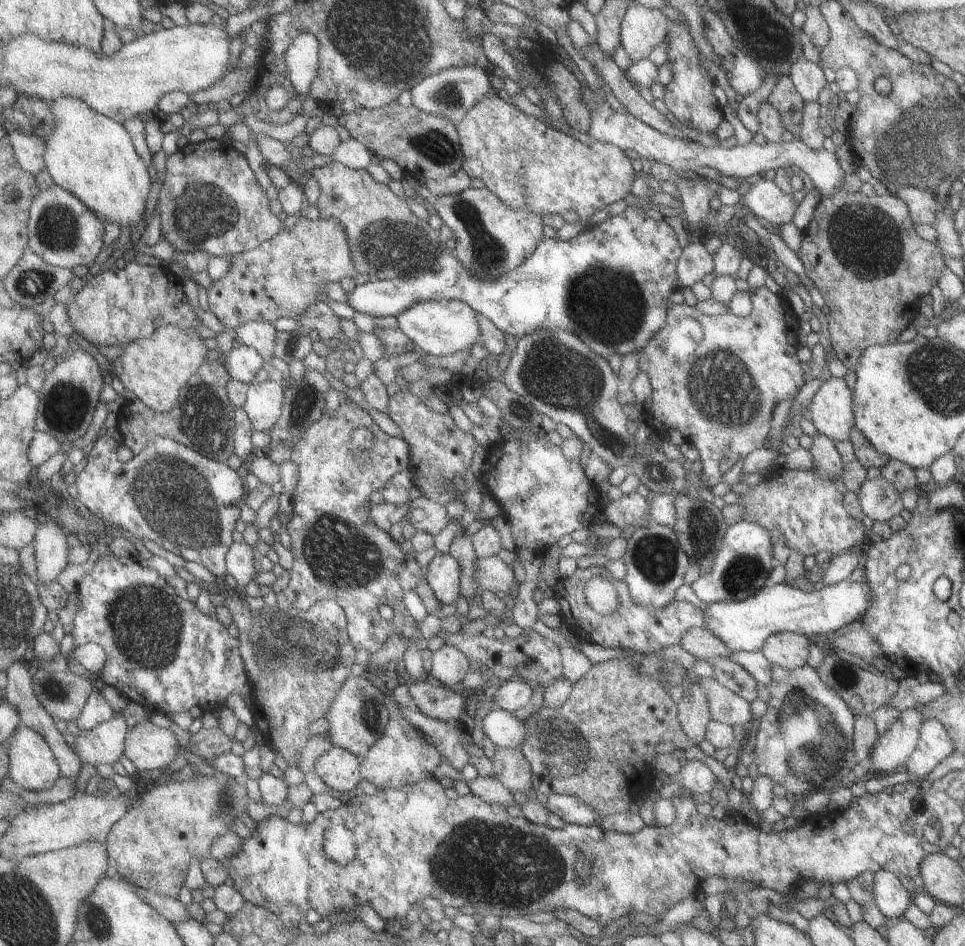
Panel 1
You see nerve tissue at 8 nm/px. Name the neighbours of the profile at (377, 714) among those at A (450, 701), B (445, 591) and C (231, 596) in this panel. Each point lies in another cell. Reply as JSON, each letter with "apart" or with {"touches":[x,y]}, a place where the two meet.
{"A":"apart","B":"apart","C":{"touches":[336,697]}}

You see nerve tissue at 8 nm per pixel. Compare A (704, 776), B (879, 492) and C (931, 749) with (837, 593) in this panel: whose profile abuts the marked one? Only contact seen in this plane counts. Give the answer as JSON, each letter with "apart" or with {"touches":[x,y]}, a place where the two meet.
{"A":"apart","B":"apart","C":"apart"}

